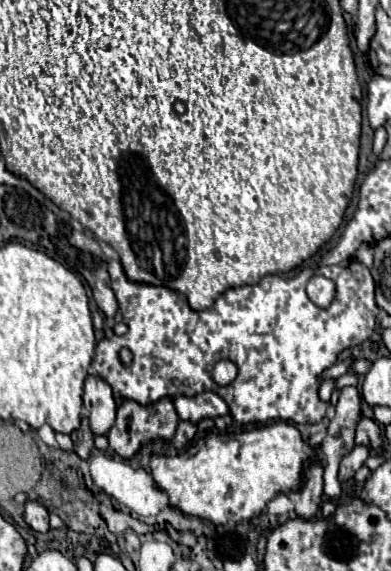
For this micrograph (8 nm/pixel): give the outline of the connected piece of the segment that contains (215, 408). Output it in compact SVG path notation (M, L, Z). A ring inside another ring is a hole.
M205 391L205 393L193 395L193 397L177 395L175 397L175 409L177 409L181 419L195 421L195 423L201 421L203 417L219 417L219 415L229 413L225 399L213 391Z

